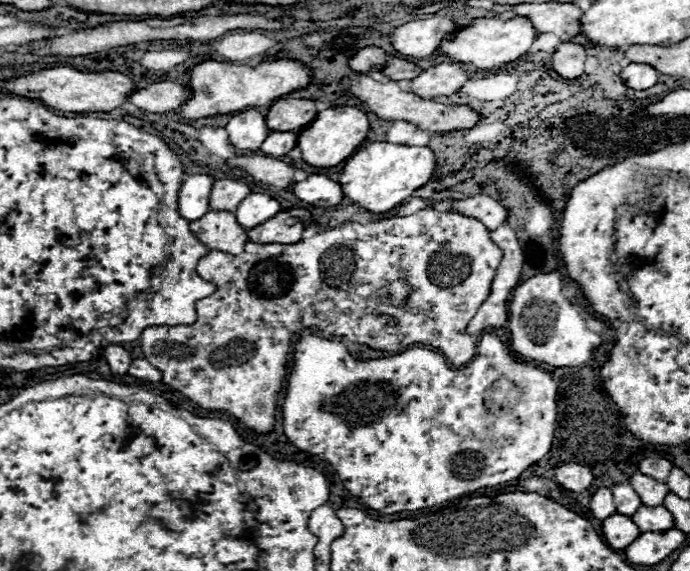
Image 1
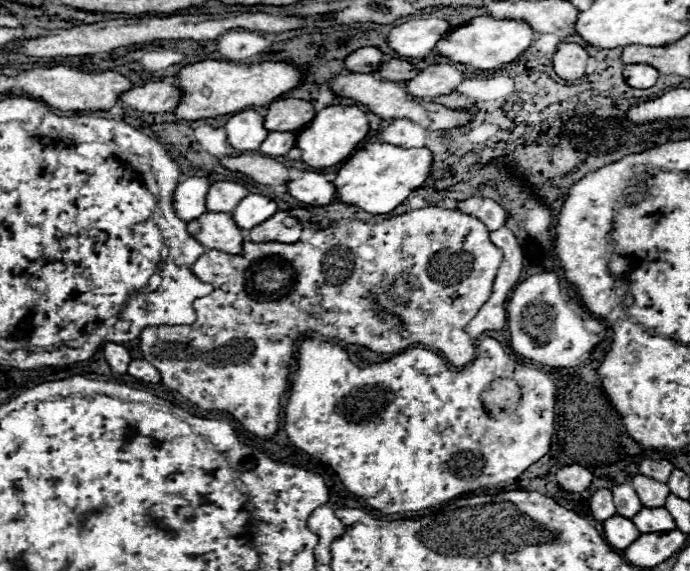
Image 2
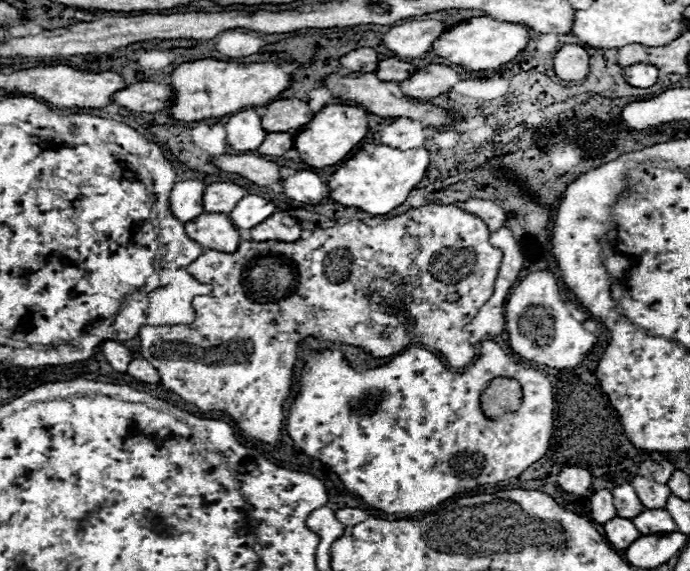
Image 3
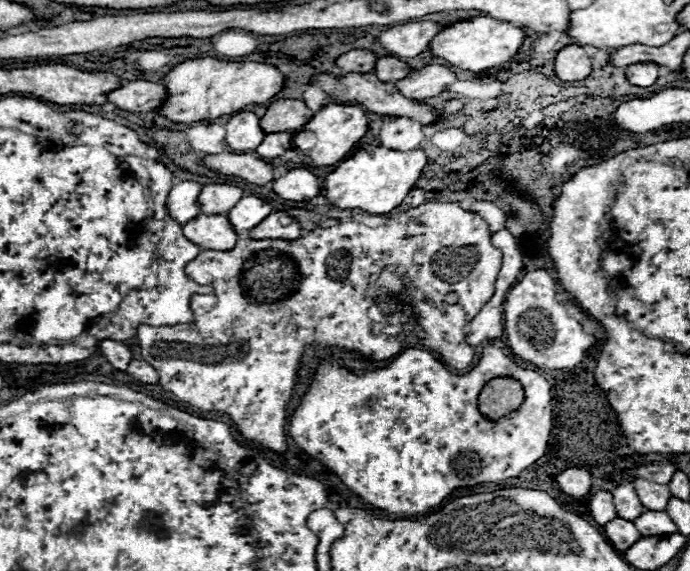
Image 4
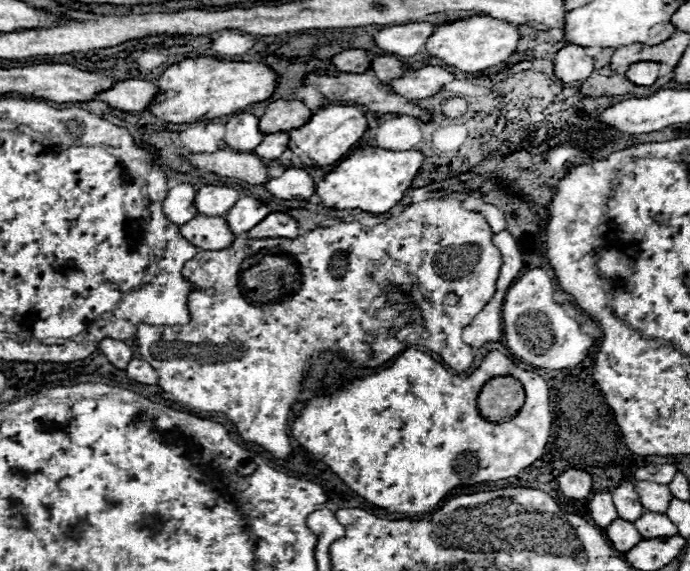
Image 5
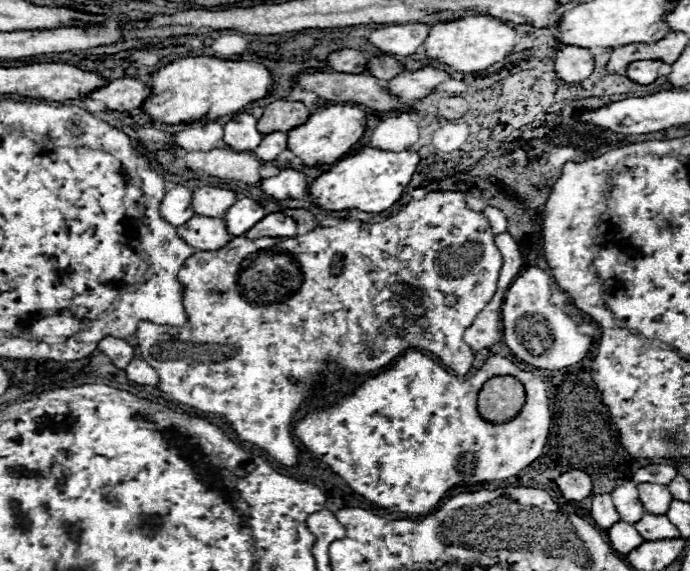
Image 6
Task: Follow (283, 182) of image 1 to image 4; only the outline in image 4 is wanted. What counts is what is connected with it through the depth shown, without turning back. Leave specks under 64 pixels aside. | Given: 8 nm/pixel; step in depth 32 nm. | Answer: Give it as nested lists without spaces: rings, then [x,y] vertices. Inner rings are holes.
[[[234,152],[206,154],[202,158],[202,166],[224,176],[238,176],[258,186],[264,186],[274,180],[272,166],[266,164],[262,158],[258,158],[256,154],[234,154]]]

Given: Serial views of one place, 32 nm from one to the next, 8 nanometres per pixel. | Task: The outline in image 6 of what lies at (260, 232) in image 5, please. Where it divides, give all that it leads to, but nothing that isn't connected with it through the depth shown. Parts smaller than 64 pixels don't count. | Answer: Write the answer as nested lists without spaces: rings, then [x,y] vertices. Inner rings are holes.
[[[274,212],[274,214],[268,214],[266,218],[262,218],[262,222],[258,222],[258,226],[254,226],[254,230],[248,230],[244,236],[246,238],[262,238],[262,236],[294,238],[296,222],[282,212]]]

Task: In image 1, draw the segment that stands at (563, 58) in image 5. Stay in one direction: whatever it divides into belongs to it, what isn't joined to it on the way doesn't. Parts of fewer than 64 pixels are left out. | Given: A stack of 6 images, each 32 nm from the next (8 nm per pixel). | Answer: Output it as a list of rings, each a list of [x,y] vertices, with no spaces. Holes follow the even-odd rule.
[[[562,42],[558,50],[552,54],[554,72],[560,74],[566,80],[578,78],[584,74],[584,62],[586,62],[586,50],[580,44]]]

